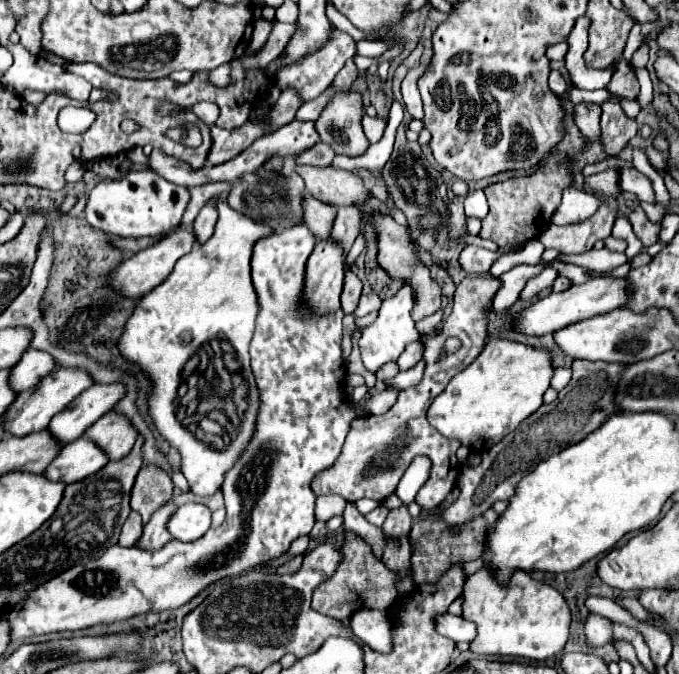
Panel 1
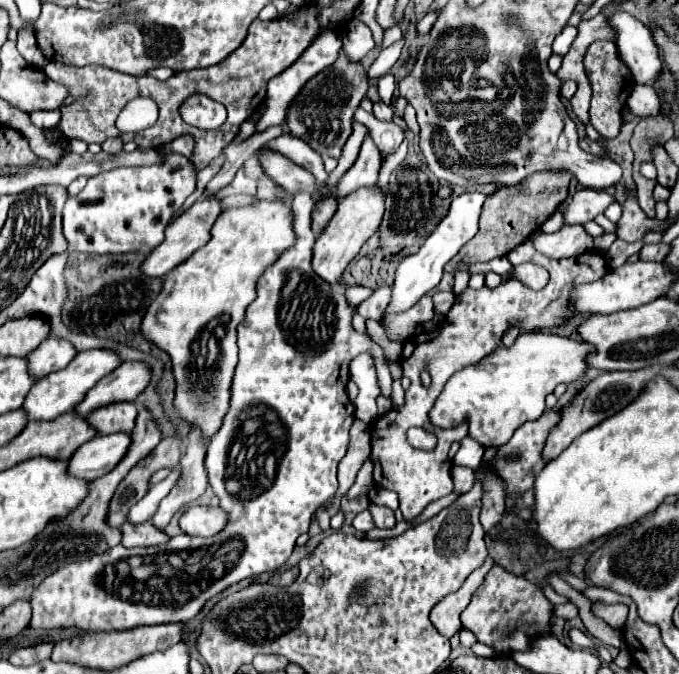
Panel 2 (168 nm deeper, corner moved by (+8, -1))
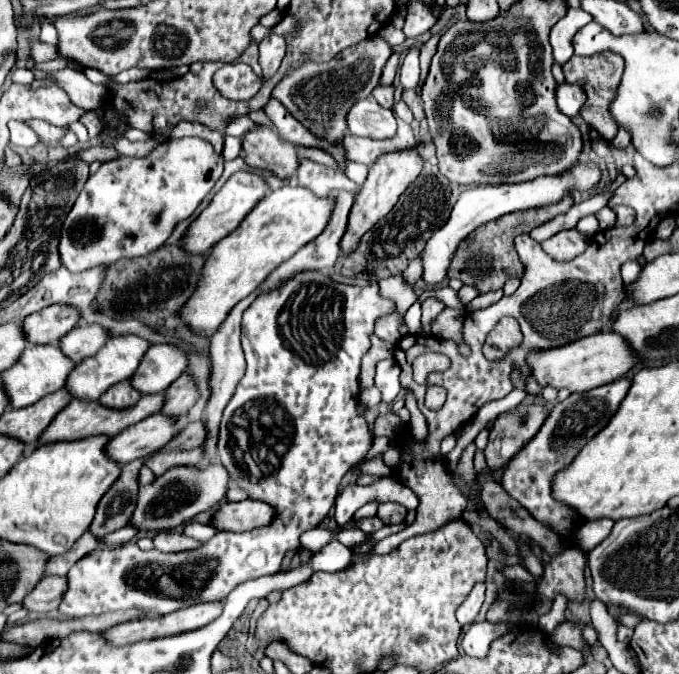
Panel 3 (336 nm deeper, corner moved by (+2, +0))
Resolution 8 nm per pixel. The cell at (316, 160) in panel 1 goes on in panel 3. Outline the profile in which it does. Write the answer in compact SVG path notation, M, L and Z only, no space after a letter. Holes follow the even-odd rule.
M347 160L347 164L345 164L345 174L347 174L353 182L361 184L367 177L367 166L361 166L361 164L355 164L355 162L349 162L349 160Z

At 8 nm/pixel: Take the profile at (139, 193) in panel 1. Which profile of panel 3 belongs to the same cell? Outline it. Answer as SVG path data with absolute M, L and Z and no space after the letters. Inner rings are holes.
M181 138L159 144L145 158L129 158L121 156L117 162L105 162L101 168L89 176L85 188L75 200L71 212L65 218L65 226L61 230L61 262L69 270L87 270L93 266L107 266L117 262L119 258L137 258L145 256L159 246L165 244L175 224L189 218L195 208L201 204L205 194L215 186L223 172L223 156L217 156L209 142L201 138ZM107 218L111 218L111 226L101 226Z

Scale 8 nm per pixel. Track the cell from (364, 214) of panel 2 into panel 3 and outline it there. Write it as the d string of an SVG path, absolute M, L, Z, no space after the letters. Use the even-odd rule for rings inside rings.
M417 150L385 154L369 168L367 180L361 184L361 188L355 196L355 204L349 214L349 224L347 224L347 230L341 238L341 252L343 254L353 254L353 250L359 248L363 234L367 234L381 218L385 218L391 212L391 208L397 204L399 196L405 192L409 182L413 182L413 178L419 176L421 168L423 168L423 158L419 156Z

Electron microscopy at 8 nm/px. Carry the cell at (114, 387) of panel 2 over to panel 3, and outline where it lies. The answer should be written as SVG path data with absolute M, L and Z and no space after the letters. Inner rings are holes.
M169 344L151 346L131 376L131 386L141 394L159 394L175 382L185 368L187 356L183 350Z

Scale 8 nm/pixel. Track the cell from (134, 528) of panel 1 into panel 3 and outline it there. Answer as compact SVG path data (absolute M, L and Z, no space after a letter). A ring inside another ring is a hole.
M159 530L153 536L153 544L161 552L181 552L181 550L193 550L193 546L199 546L197 540L175 532L175 530Z

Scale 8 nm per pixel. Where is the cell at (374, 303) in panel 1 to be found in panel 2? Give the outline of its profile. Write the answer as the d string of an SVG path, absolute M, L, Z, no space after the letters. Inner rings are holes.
M391 285L377 289L367 301L363 301L359 305L359 315L365 319L381 321L381 317L385 315L385 309L389 307L389 301L391 301Z

